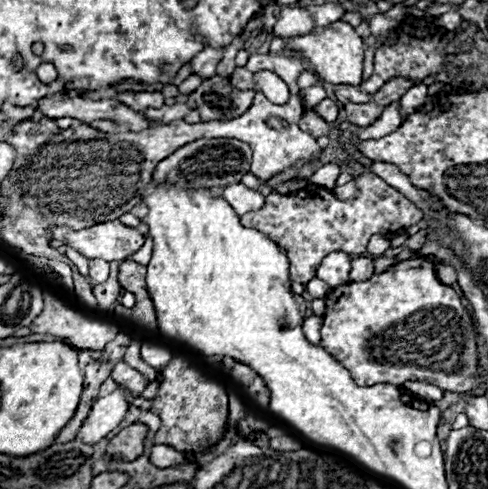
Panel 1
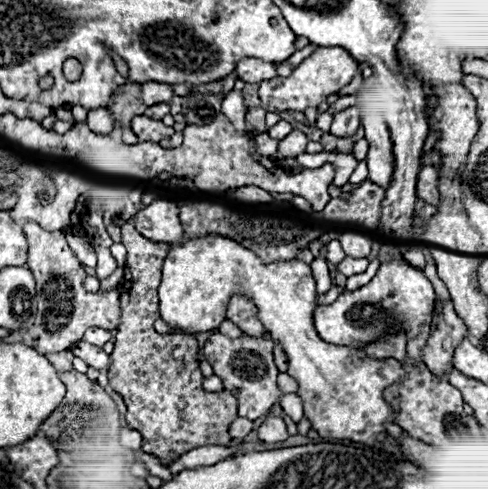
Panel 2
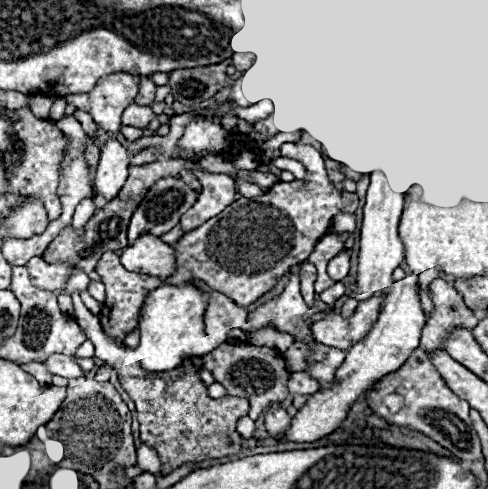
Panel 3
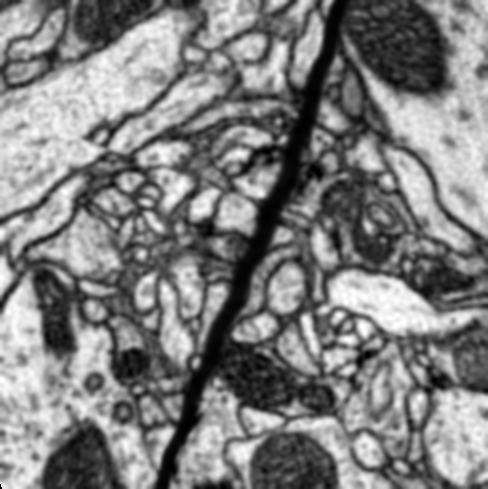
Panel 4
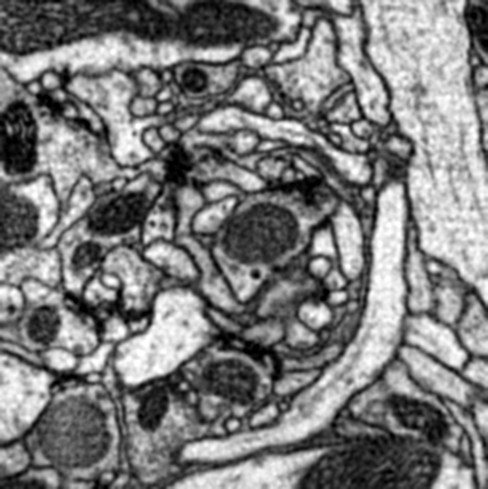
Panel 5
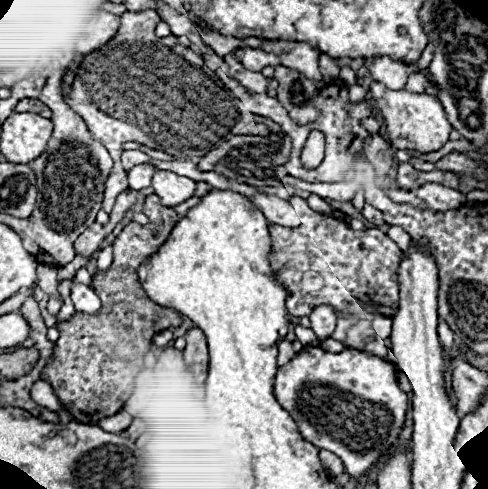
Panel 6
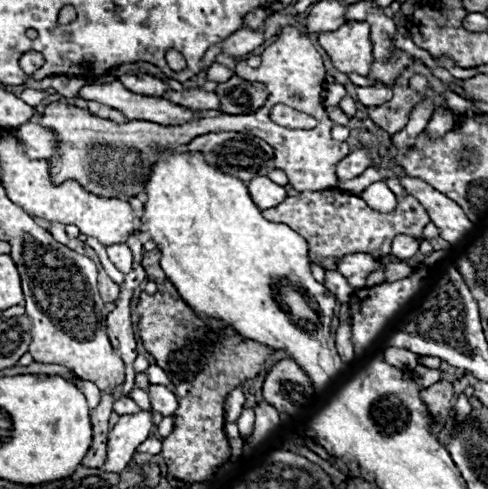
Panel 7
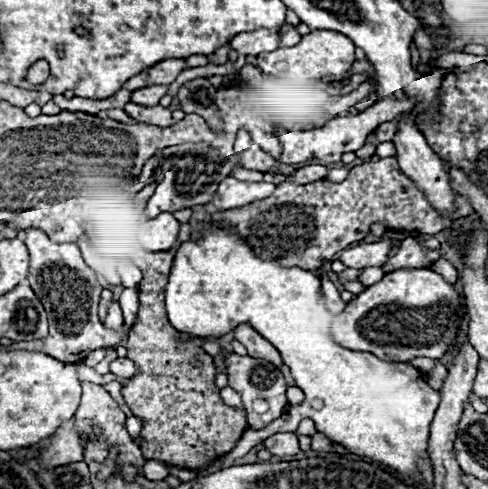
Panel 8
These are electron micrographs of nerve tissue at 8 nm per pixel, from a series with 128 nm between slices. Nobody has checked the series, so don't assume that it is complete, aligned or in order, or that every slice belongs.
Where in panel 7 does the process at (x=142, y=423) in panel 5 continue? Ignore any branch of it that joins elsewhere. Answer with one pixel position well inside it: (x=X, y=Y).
(x=201, y=357)

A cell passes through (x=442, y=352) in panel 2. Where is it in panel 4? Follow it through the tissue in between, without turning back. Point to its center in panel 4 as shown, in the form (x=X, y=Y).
(x=191, y=92)

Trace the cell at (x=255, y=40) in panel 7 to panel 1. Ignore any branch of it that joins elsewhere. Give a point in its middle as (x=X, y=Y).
(x=205, y=64)

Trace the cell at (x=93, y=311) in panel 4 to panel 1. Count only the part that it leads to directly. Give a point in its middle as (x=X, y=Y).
(x=294, y=21)

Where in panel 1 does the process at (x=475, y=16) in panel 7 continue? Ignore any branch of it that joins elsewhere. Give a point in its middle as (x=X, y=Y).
(x=451, y=21)

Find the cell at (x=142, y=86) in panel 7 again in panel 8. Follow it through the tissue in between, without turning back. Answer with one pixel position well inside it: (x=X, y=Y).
(x=149, y=97)

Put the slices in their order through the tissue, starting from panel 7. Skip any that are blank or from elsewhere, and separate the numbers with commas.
7, 1, 6, 8, 2, 3, 5, 4

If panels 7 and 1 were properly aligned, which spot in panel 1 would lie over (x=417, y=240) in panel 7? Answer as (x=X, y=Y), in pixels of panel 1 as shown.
(x=395, y=232)

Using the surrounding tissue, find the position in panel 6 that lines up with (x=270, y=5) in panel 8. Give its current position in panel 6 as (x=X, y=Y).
(x=403, y=51)

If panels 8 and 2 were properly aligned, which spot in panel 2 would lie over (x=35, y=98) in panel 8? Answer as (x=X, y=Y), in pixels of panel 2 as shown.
(x=43, y=107)

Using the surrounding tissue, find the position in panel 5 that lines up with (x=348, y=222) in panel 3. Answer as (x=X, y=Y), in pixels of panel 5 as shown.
(x=360, y=217)

